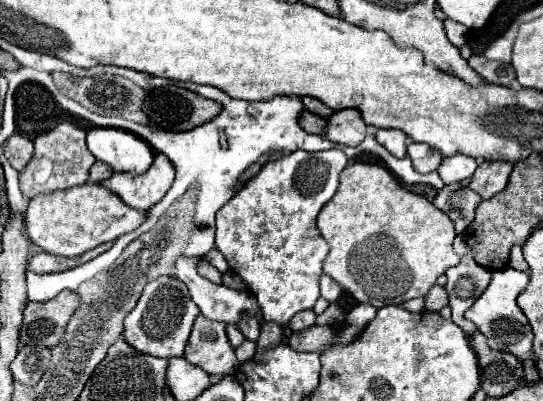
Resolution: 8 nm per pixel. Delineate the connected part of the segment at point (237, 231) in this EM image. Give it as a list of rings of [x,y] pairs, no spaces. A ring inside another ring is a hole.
[[[340,148],[316,154],[296,150],[280,160],[264,164],[260,174],[246,182],[246,186],[218,210],[216,248],[226,258],[229,269],[234,270],[258,298],[264,320],[288,324],[296,312],[308,308],[312,310],[316,300],[320,298],[318,282],[322,276],[322,262],[328,256],[328,244],[316,226],[316,216],[320,208],[334,196],[338,188],[338,176],[346,168],[346,164],[348,158]]]

